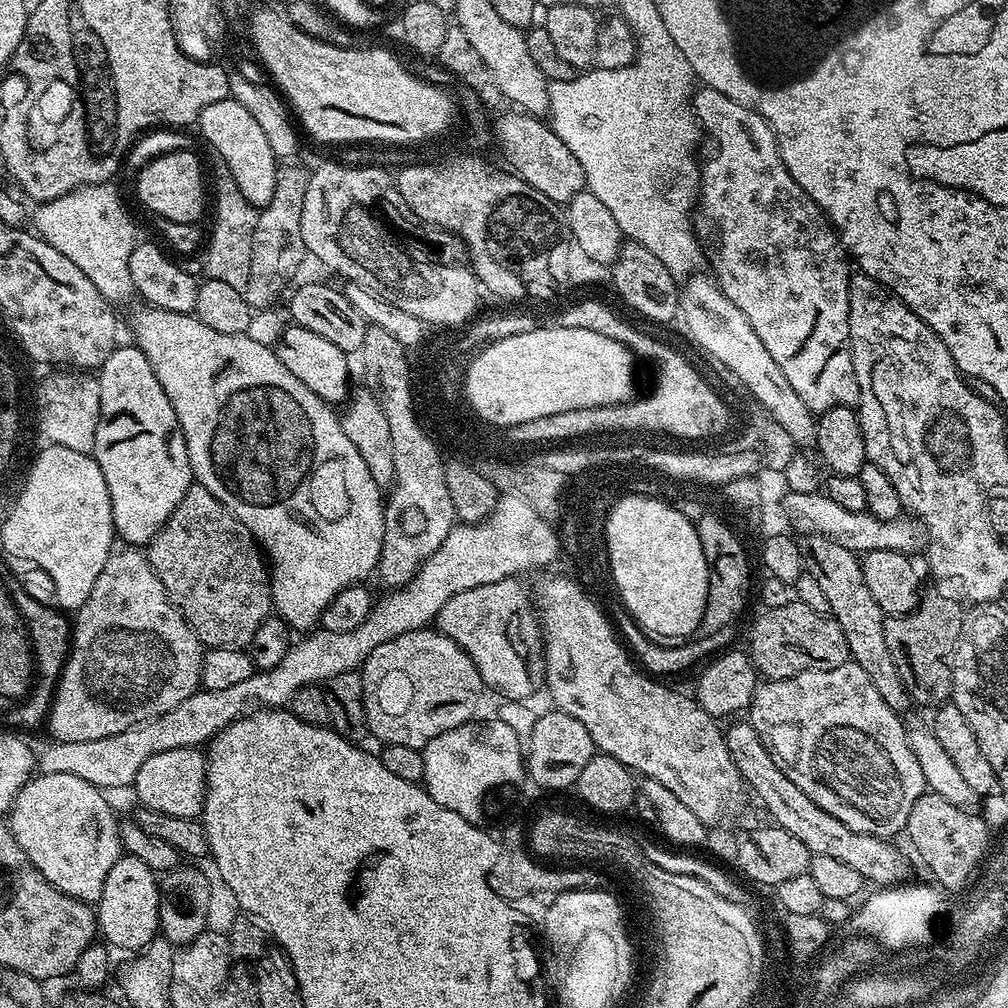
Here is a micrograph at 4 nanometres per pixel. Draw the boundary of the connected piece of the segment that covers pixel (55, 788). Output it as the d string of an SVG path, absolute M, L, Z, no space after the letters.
M40 772L22 786L6 816L13 838L18 842L18 846L22 846L26 858L30 858L42 878L46 878L46 882L50 882L75 900L99 900L102 882L106 882L110 866L114 866L114 862L118 862L122 854L118 816L112 813L112 808L104 796L107 795L101 789L86 782L86 778L78 778L78 774Z

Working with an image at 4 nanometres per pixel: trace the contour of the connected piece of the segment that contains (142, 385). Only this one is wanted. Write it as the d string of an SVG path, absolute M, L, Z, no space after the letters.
M118 346L98 369L98 377L101 410L91 456L98 462L102 478L106 478L106 490L110 490L115 535L119 539L121 536L125 545L147 546L158 530L162 530L166 518L174 514L174 506L182 502L182 494L186 494L194 482L186 438L182 434L182 426L178 426L178 414L174 414L174 406L170 406L170 398L166 398L166 390L162 390L162 382L158 382L154 366L150 366L143 350L135 346Z

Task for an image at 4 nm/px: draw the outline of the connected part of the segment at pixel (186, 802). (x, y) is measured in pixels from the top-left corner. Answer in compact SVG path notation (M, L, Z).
M200 748L162 750L162 754L154 754L150 758L146 758L146 762L142 762L136 775L134 791L143 807L158 810L162 814L174 814L174 818L196 818L204 811L204 783L207 769L206 756Z

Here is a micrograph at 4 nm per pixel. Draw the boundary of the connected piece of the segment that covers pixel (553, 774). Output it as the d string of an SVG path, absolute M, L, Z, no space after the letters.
M559 710L539 713L526 741L526 776L540 788L568 788L576 783L578 774L594 754L594 745L586 726L578 718Z

